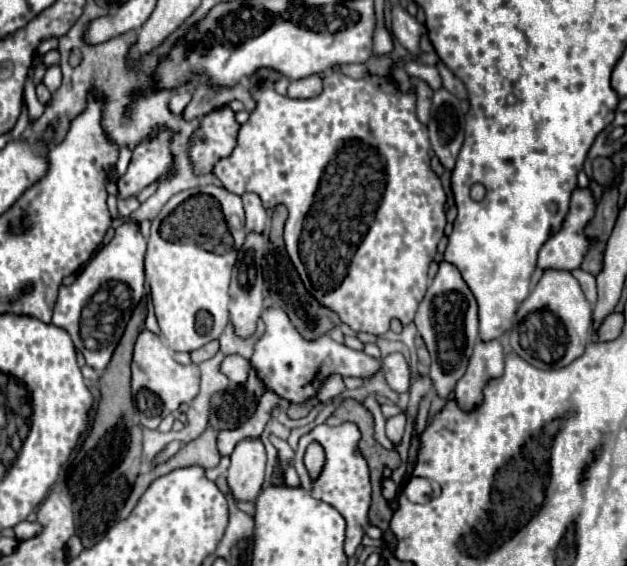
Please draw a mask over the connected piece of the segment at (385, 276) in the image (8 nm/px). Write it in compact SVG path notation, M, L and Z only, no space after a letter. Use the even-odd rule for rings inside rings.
M326 72L324 92L320 96L308 98L308 100L294 100L288 96L280 96L278 92L274 92L272 86L262 86L260 96L258 96L258 106L250 114L248 122L242 124L242 128L240 128L238 146L234 148L234 152L228 158L224 158L216 164L214 176L224 184L224 188L228 192L234 192L234 194L256 193L266 209L284 204L288 208L288 222L284 228L286 252L288 252L304 288L318 300L318 304L336 312L340 316L340 320L344 324L348 324L354 332L370 332L374 336L380 336L390 330L392 318L398 318L402 324L410 324L414 320L418 304L422 302L426 286L428 286L428 266L434 260L436 246L438 246L440 238L444 236L446 194L442 190L438 176L430 168L428 150L430 150L430 142L428 142L426 126L420 124L420 120L416 118L414 84L408 92L400 92L388 78L368 74L360 80L354 80L350 76L344 76L342 72ZM316 194L320 194L322 200L316 200ZM304 234L310 238L310 244L308 242L304 244Z

